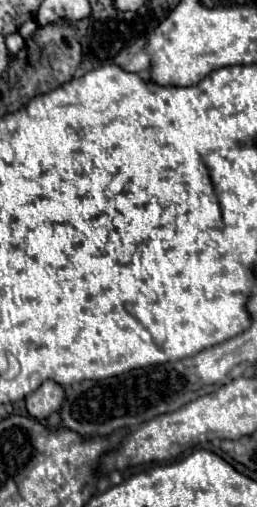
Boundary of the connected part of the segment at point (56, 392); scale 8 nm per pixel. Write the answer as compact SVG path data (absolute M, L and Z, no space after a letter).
M45 381L37 391L33 391L27 397L27 411L31 417L43 421L47 419L53 411L57 411L61 407L65 393L63 387L55 381Z

